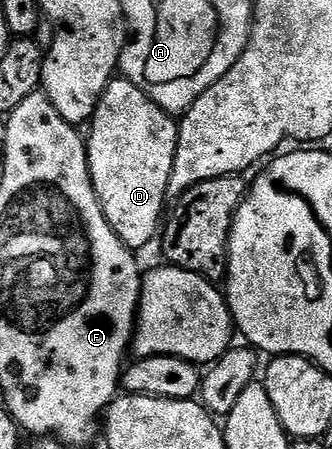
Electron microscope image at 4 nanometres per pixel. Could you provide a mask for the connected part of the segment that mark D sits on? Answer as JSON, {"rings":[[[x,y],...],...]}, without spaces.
{"rings":[[[124,78],[110,80],[91,121],[93,129],[87,132],[87,151],[89,154],[89,173],[99,206],[115,234],[128,248],[140,250],[153,239],[158,239],[163,228],[163,217],[167,212],[165,200],[169,196],[169,179],[175,162],[177,149],[178,121],[164,112],[139,86]]]}

